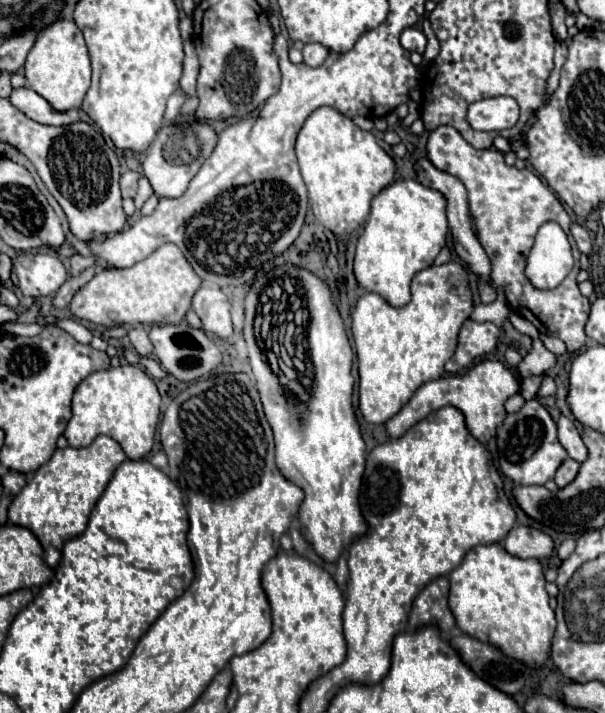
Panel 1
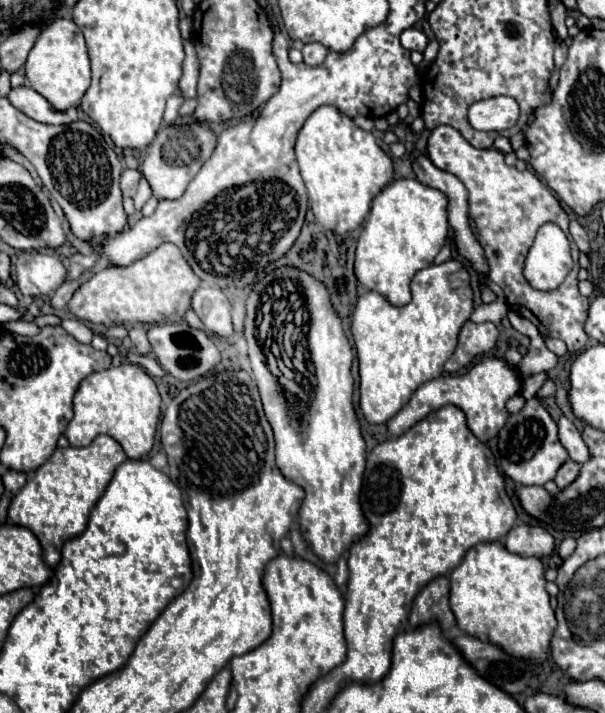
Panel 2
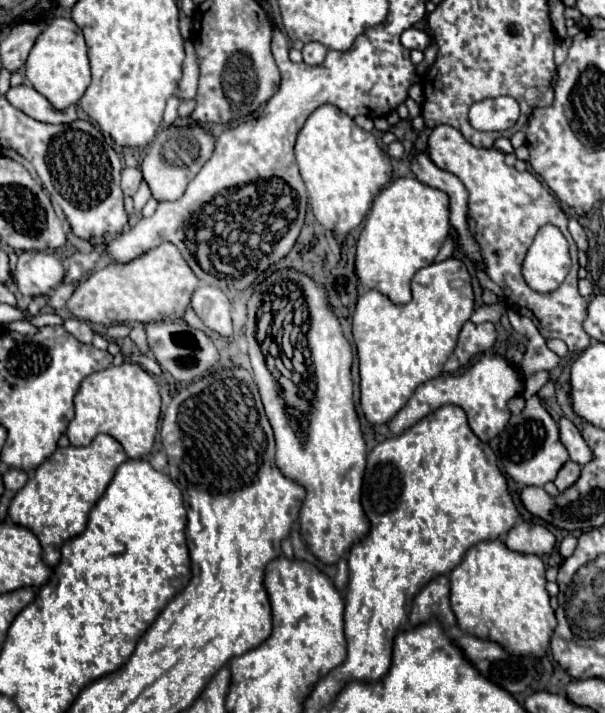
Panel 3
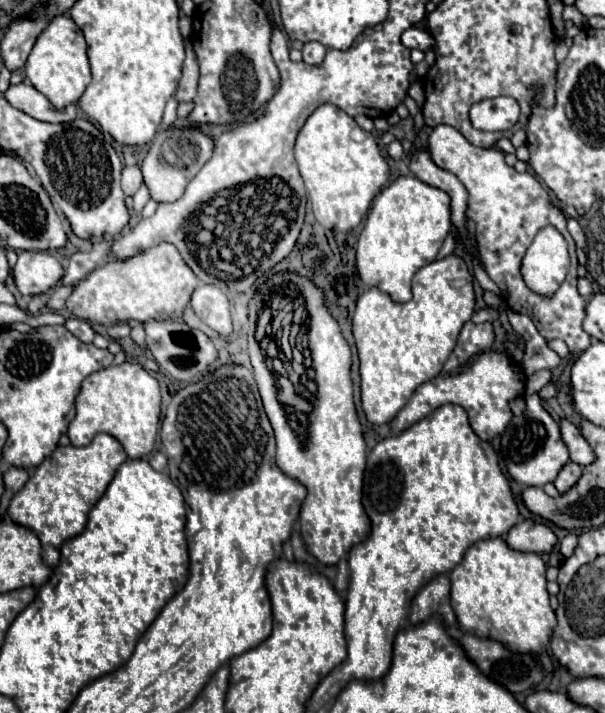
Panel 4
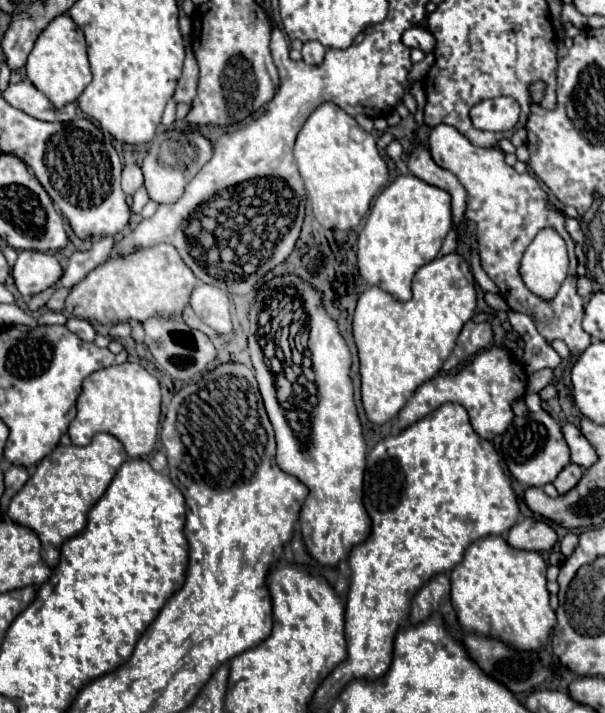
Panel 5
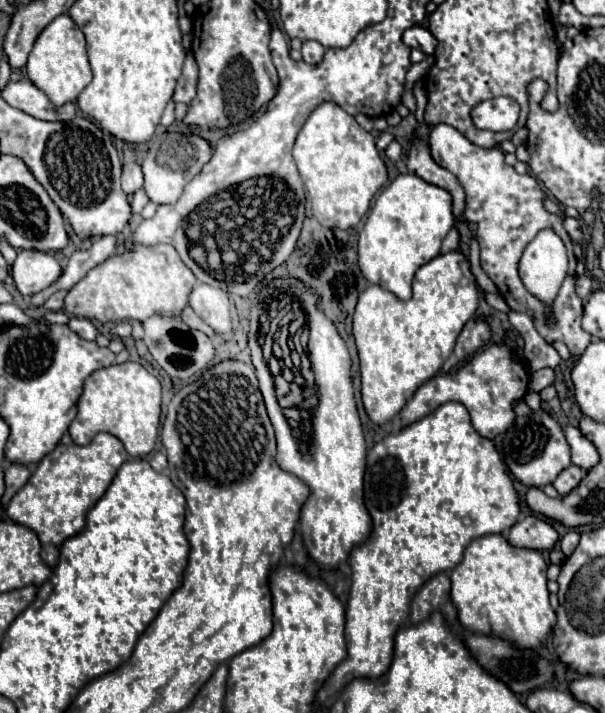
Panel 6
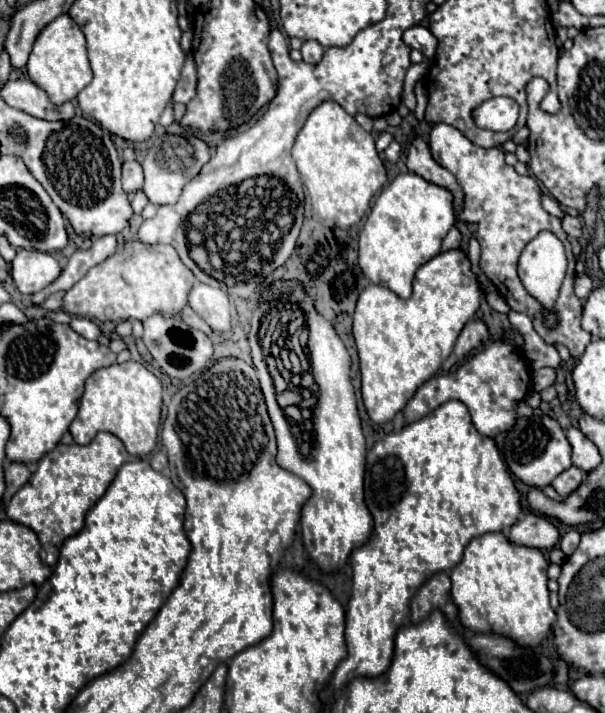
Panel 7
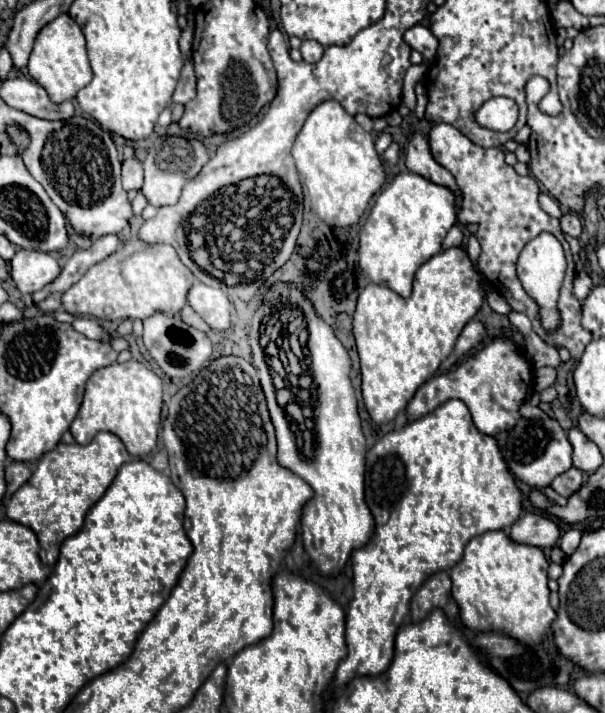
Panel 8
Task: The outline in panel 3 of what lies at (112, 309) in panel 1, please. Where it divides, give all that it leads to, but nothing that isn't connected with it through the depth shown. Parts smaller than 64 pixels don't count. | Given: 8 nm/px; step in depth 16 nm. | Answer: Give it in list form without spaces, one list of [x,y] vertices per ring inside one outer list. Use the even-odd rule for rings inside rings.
[[[160,244],[130,264],[122,266],[110,262],[106,268],[92,272],[92,276],[82,282],[68,300],[68,310],[80,320],[90,320],[104,326],[180,320],[190,306],[192,292],[198,288],[198,284],[198,276],[186,264],[180,250],[174,244]]]

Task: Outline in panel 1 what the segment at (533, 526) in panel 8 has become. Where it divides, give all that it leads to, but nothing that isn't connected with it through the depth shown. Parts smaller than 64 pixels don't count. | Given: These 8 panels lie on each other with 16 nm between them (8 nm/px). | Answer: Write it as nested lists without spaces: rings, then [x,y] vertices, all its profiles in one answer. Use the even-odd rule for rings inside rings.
[[[526,526],[512,528],[502,544],[504,544],[504,548],[508,548],[508,552],[512,552],[512,556],[536,558],[536,560],[550,558],[552,550],[554,550],[550,536],[546,536],[540,530],[526,528]]]

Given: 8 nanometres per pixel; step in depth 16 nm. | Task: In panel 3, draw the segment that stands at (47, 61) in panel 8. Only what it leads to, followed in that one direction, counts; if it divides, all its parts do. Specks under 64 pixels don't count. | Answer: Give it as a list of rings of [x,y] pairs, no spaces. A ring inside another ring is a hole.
[[[54,18],[38,36],[26,60],[26,78],[56,110],[78,106],[90,84],[90,62],[82,30],[70,18]]]

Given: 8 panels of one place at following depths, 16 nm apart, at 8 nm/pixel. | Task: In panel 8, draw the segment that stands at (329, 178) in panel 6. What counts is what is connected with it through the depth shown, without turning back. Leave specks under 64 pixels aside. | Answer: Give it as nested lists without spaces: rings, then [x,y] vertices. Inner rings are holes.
[[[326,100],[310,112],[296,136],[292,156],[300,178],[308,188],[314,212],[326,226],[348,228],[358,224],[370,198],[386,182],[386,172],[374,150],[372,134],[360,128],[360,124],[356,124],[356,120],[334,100]]]

